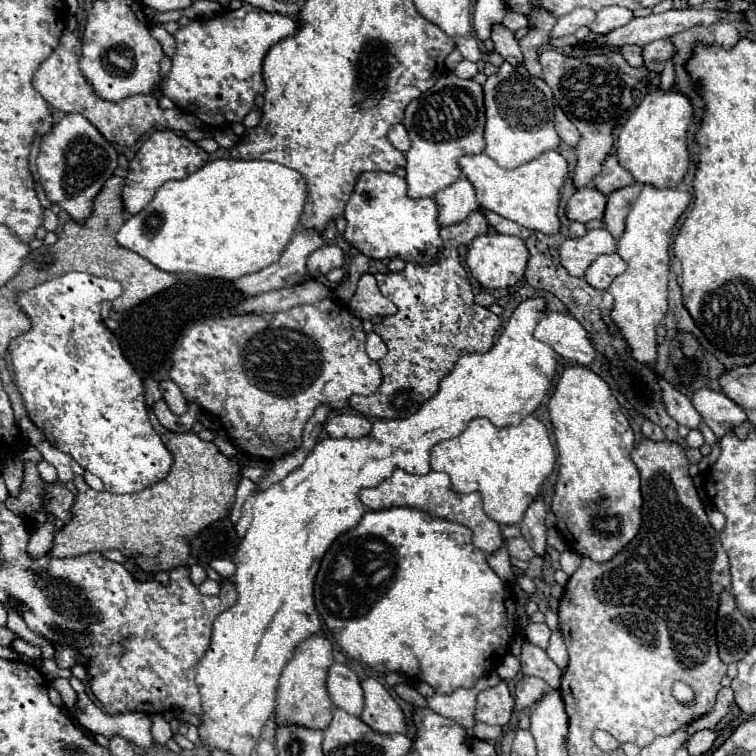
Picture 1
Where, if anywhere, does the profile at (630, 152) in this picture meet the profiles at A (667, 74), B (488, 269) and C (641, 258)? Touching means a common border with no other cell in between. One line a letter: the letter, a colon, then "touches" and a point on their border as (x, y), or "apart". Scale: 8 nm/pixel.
A: touches (665, 89)
B: apart
C: touches (660, 187)

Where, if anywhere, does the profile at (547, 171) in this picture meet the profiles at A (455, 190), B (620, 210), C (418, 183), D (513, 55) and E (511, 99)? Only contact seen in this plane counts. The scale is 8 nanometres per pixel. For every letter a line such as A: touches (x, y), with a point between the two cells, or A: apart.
A: touches (474, 190)
B: apart
C: touches (462, 157)
D: apart
E: touches (517, 166)

